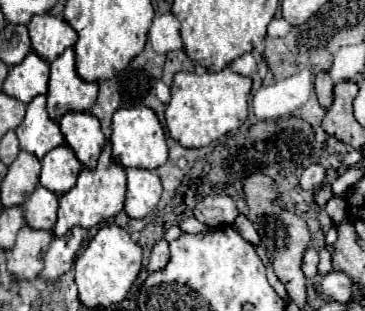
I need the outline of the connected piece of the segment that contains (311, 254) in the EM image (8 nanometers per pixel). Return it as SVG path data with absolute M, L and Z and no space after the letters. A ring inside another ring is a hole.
M306 249L304 261L302 261L302 271L308 279L312 279L318 273L318 251L316 249Z

